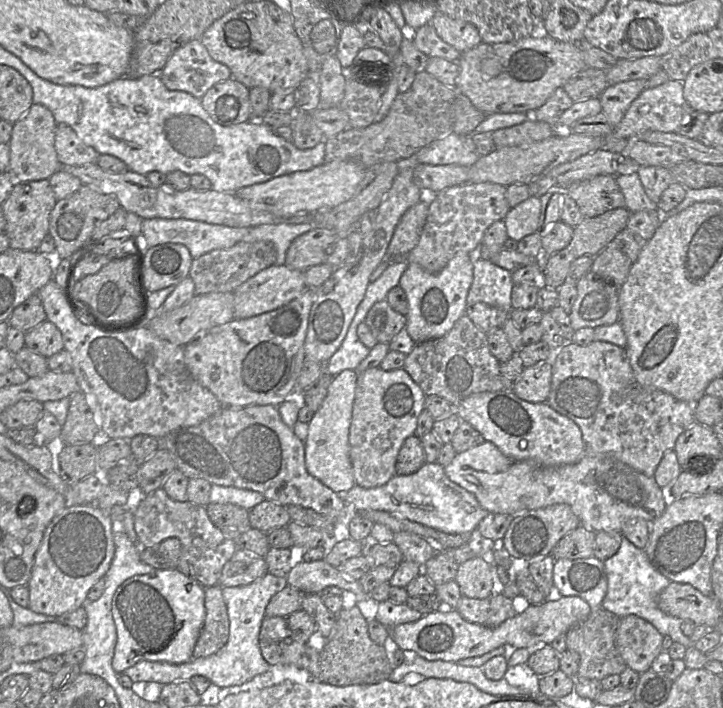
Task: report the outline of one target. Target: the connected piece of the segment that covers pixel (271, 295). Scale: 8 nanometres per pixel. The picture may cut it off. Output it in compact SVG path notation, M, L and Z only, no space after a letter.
M282 265L261 270L234 291L234 317L245 319L277 309L298 298L308 289L303 271Z

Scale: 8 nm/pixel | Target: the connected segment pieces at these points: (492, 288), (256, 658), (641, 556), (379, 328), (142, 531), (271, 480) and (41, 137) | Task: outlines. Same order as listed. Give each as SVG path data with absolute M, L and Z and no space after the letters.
M475 257L473 282L467 295L467 306L478 302L511 311L511 294L515 284L512 272L491 261Z
M266 573L255 582L239 587L221 587L229 617L229 638L226 645L216 654L205 658L191 659L183 664L142 661L126 669L124 673L134 682L157 682L171 684L189 681L194 676L204 676L221 688L242 685L253 677L270 669L259 646L259 633L265 618L265 610L271 598L287 587L285 578Z
M624 536L617 553L603 562L608 579L607 594L601 608L613 612L619 617L635 615L651 623L664 637L680 643L686 648L694 646L694 642L681 629L683 620L661 611L657 605L659 593L671 581L659 573L648 560L643 549L636 547Z
M383 300L369 310L365 324L378 343L389 344L401 330L405 329L406 317Z
M162 488L148 493L133 511L134 530L141 548L156 547L164 540L177 538L182 544L182 553L177 570L192 578L204 588L219 584L222 569L237 550L235 541L226 537L210 520L206 508L190 501L179 502L171 499Z
M275 406L223 407L198 425L157 439L159 449L170 452L177 470L189 479L202 478L214 485L255 491L285 507L309 508L331 519L333 526L344 513L345 502L339 495L307 471L305 444L284 423Z
M32 104L27 113L13 124L11 138L8 143L10 160L8 172L15 176L18 182L48 180L61 167L58 161L54 141L57 123L48 108L40 104Z

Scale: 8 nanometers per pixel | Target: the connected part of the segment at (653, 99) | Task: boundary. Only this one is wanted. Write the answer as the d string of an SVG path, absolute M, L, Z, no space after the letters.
M671 80L654 88L645 89L629 106L621 122L613 127L612 136L636 139L644 131L675 132L693 111L684 98L683 81Z

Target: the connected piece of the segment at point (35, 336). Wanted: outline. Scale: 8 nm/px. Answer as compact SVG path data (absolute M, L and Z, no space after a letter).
M47 320L24 332L24 340L25 347L45 358L64 350L61 332Z

